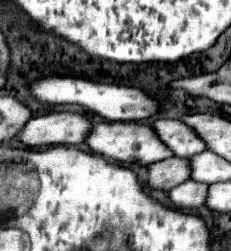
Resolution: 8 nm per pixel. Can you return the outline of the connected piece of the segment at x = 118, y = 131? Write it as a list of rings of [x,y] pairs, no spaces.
[[[101,122],[91,128],[91,132],[85,138],[85,144],[93,154],[101,154],[109,160],[123,162],[123,164],[141,164],[147,166],[151,162],[159,162],[165,158],[171,158],[173,152],[155,138],[155,132],[145,122]]]

